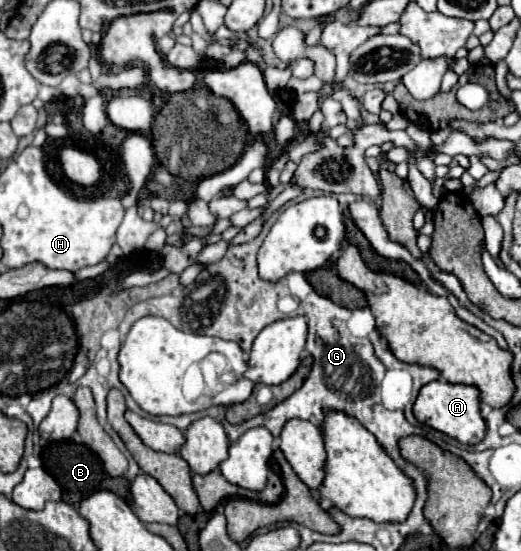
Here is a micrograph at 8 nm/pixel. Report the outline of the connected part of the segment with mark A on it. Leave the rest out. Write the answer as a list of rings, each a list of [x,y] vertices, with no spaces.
[[[444,379],[430,381],[430,385],[424,385],[416,397],[416,403],[412,407],[414,417],[420,423],[426,423],[428,427],[446,433],[448,437],[464,443],[464,445],[476,445],[484,439],[486,423],[480,415],[480,397],[478,389],[470,385],[452,385]]]

